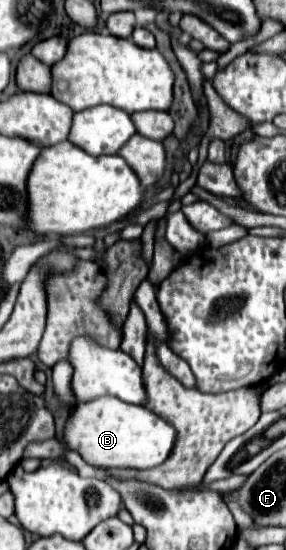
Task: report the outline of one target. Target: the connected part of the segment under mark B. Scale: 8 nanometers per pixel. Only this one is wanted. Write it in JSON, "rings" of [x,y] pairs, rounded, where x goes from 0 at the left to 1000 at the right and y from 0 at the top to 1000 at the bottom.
{"rings":[[[413,724],[322,727],[315,735],[273,735],[273,756],[231,767],[224,796],[245,818],[266,818],[308,844],[371,851],[545,851],[608,818],[615,782],[594,767],[503,738],[441,735]]]}

